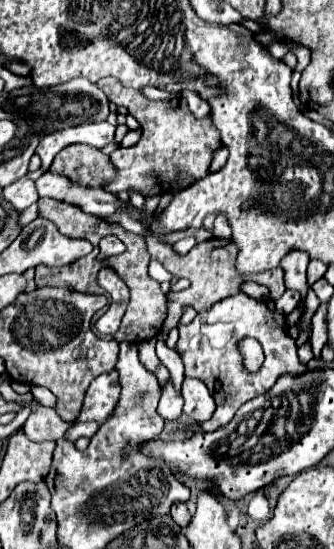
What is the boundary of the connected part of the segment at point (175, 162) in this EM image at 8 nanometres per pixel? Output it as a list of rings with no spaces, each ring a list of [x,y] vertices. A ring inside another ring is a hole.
[[[102,78],[96,86],[108,96],[110,102],[114,102],[116,106],[126,106],[142,126],[142,138],[138,144],[118,147],[109,155],[110,160],[114,160],[114,166],[118,166],[118,178],[110,182],[110,186],[106,188],[108,192],[134,190],[142,196],[154,196],[156,192],[172,190],[180,176],[200,180],[208,174],[212,152],[220,146],[218,132],[214,130],[214,126],[210,126],[208,116],[204,120],[196,120],[188,110],[184,98],[152,102],[142,92],[130,90],[114,78]]]

